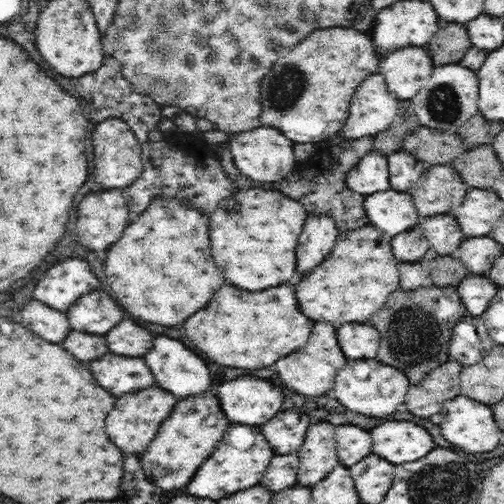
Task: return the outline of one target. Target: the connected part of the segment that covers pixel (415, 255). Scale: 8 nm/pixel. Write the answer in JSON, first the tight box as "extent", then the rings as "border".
{"extent":[392,219,431,263],"border":[[[419,219],[416,226],[392,237],[396,260],[402,260],[402,263],[419,261],[431,247],[430,241],[424,236],[422,221]]]}

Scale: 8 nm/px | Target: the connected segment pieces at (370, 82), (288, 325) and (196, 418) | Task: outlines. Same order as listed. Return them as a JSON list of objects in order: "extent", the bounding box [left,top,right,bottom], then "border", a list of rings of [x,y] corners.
[{"extent":[338,72,400,140],"border":[[[381,72],[368,76],[354,92],[348,120],[338,133],[344,140],[374,137],[393,123],[399,101],[400,98],[388,90]]]},{"extent":[184,284,312,368],"border":[[[224,284],[214,300],[184,324],[186,336],[208,358],[220,364],[234,362],[238,368],[270,366],[290,352],[304,348],[312,332],[312,322],[298,310],[298,300],[292,284],[266,288],[262,292],[246,292],[232,284]]]},{"extent":[142,390,230,490],"border":[[[210,390],[177,402],[172,414],[166,418],[166,422],[162,422],[154,442],[142,452],[142,468],[146,476],[162,490],[184,489],[198,466],[214,452],[218,440],[230,424],[220,408],[218,396]]]}]

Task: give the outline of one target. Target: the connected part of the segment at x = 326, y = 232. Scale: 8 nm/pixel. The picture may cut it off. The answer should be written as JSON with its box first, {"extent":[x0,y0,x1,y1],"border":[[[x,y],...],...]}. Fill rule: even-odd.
{"extent":[296,214,340,274],"border":[[[326,214],[308,216],[304,232],[300,234],[296,246],[296,258],[298,258],[296,270],[302,274],[320,266],[324,258],[332,252],[340,232],[331,216]]]}

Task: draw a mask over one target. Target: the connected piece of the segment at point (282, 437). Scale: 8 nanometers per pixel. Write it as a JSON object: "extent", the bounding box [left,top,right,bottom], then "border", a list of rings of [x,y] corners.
{"extent":[262,412,310,454],"border":[[[284,412],[282,414],[276,414],[270,422],[266,422],[262,426],[262,434],[272,444],[271,447],[274,448],[276,454],[288,454],[292,450],[298,452],[304,442],[308,424],[310,424],[310,418],[308,418],[308,414],[302,412],[300,422],[294,428],[286,428],[284,422],[282,422],[282,418],[284,418]]]}

